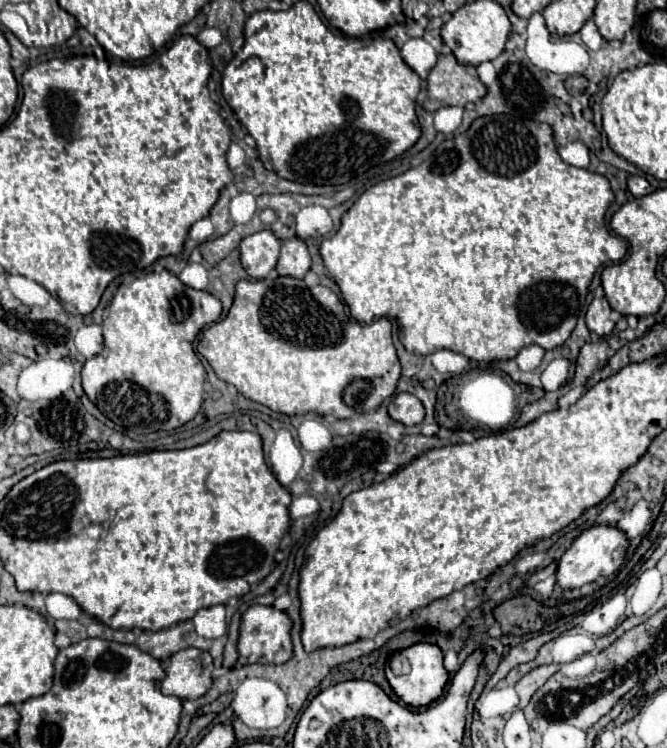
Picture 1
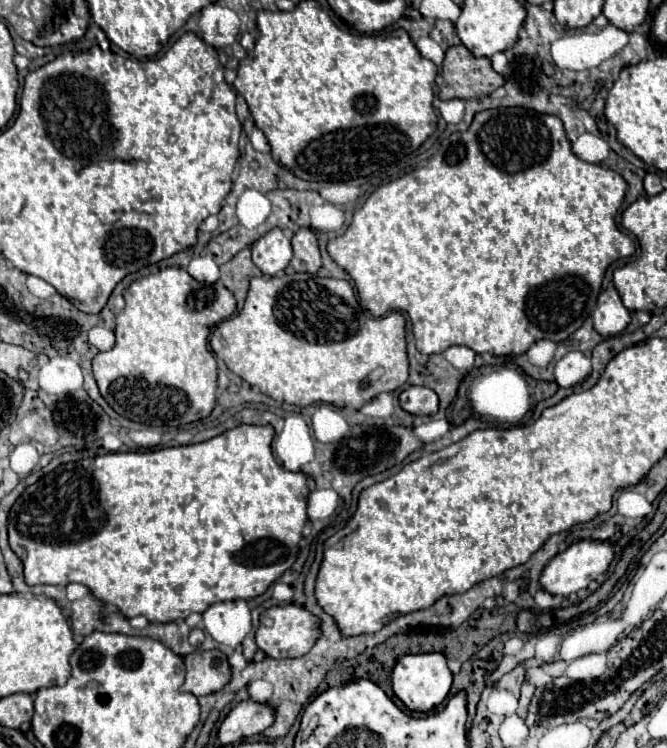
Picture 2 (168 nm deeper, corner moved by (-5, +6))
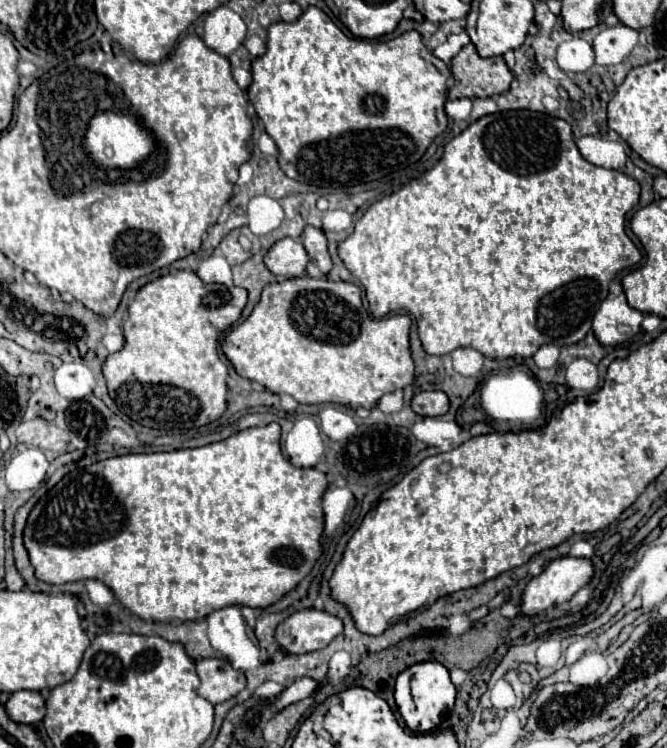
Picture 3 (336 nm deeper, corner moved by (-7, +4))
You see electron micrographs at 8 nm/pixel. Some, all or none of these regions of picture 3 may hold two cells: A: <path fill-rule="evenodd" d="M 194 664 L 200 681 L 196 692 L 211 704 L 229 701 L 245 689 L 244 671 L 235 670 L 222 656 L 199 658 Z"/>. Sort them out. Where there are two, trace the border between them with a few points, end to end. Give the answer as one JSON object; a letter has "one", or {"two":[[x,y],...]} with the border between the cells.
{"A":"one"}

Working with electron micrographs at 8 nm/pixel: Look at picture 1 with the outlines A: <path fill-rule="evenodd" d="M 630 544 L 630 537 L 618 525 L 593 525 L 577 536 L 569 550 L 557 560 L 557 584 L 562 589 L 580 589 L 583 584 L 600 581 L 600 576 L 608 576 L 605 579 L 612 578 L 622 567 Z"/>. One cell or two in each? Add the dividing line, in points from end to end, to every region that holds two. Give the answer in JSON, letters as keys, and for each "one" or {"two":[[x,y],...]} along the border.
{"A":"one"}

